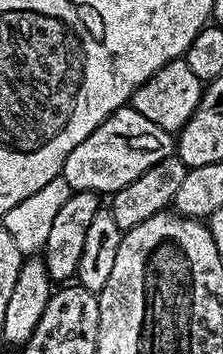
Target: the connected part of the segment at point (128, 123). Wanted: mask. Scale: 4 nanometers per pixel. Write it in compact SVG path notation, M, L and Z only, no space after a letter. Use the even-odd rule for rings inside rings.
M124 107L113 111L82 143L77 143L73 151L69 151L69 159L63 164L62 177L76 193L98 193L114 195L121 187L129 187L133 179L141 179L149 167L161 163L166 157L176 152L177 141L153 119L145 119L136 109Z

